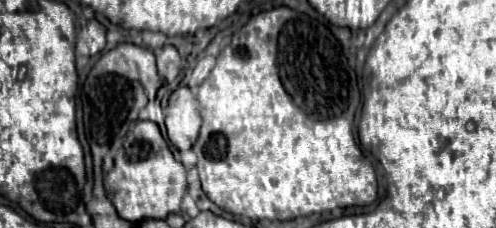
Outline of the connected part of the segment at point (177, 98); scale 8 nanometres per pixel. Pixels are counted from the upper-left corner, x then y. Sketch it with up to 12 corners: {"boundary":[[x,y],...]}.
{"boundary":[[188,86],[172,92],[166,130],[178,150],[200,132],[198,100]]}

